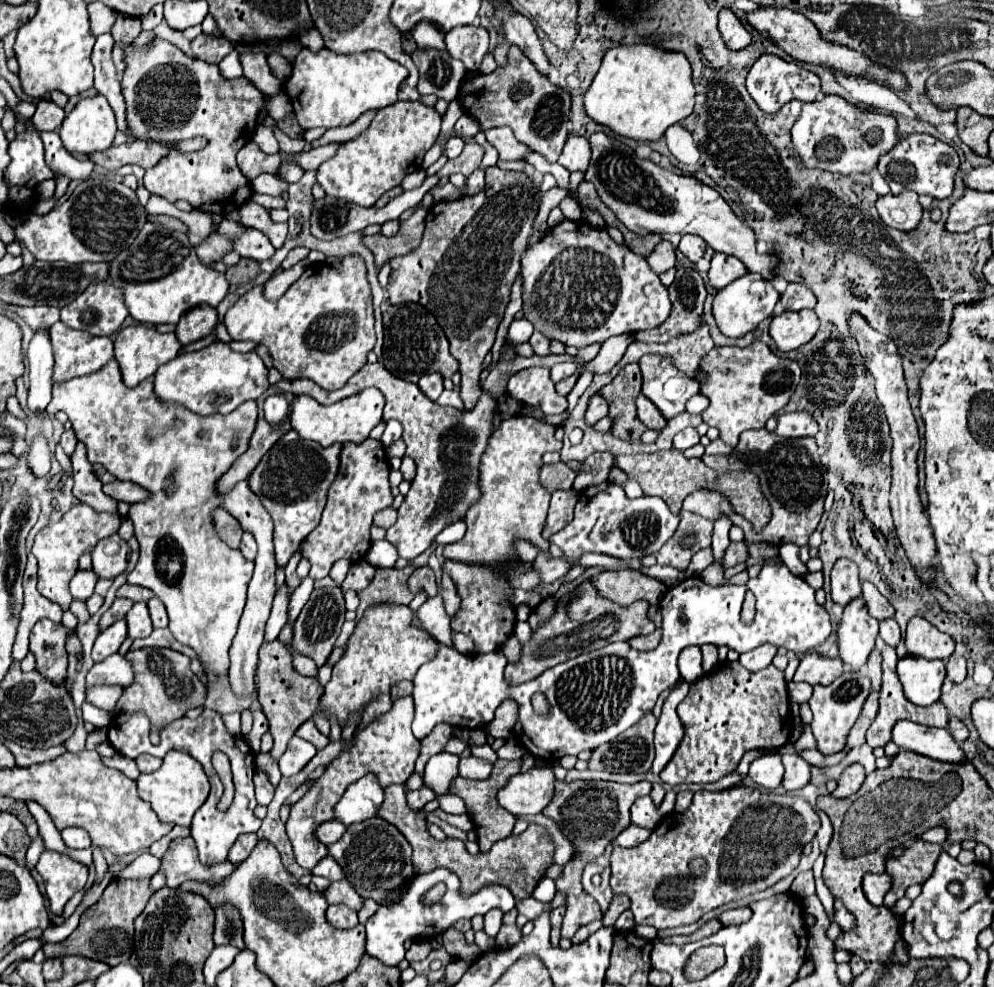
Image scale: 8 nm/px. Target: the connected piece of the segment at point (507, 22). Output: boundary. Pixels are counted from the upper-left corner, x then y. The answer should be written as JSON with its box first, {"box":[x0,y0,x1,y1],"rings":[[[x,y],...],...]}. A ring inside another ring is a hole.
{"box":[495,10,551,76],"rings":[[[495,10],[495,14],[499,20],[503,20],[507,42],[517,46],[543,76],[549,76],[551,64],[543,52],[543,46],[529,18],[525,18],[523,14],[513,14],[511,10]]]}

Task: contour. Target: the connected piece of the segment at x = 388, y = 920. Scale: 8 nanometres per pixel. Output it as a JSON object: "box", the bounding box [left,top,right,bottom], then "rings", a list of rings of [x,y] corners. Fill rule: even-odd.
{"box":[365,868,515,966],"rings":[[[437,868],[429,874],[415,876],[407,884],[403,898],[393,906],[379,906],[379,912],[373,918],[369,918],[369,922],[365,924],[365,930],[367,930],[365,954],[369,954],[371,958],[377,958],[379,962],[385,962],[385,966],[397,966],[405,956],[405,946],[403,946],[405,940],[433,938],[437,934],[443,934],[449,926],[453,926],[461,918],[471,920],[477,914],[485,916],[493,908],[499,908],[501,912],[509,912],[513,906],[515,906],[515,898],[505,886],[485,886],[477,894],[467,898],[459,892],[459,878],[447,868]],[[437,882],[443,882],[447,886],[447,892],[437,904],[421,906],[421,896],[427,894]]]}

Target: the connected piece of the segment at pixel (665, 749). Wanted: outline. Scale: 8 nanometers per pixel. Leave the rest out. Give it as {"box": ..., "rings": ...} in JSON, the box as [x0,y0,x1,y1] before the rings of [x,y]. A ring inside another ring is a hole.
{"box":[653,682,689,774],"rings":[[[681,682],[663,702],[663,710],[657,722],[657,728],[654,731],[654,747],[657,756],[653,760],[653,774],[659,774],[667,762],[671,760],[673,752],[677,750],[681,738],[683,738],[683,724],[675,712],[677,704],[687,696],[689,692],[689,684]]]}

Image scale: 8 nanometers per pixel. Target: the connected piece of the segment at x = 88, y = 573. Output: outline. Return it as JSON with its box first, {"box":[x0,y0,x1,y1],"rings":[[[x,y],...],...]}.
{"box":[71,570,97,600],"rings":[[[77,570],[77,574],[71,580],[71,594],[77,600],[87,600],[93,594],[97,576],[93,574],[93,570]]]}

